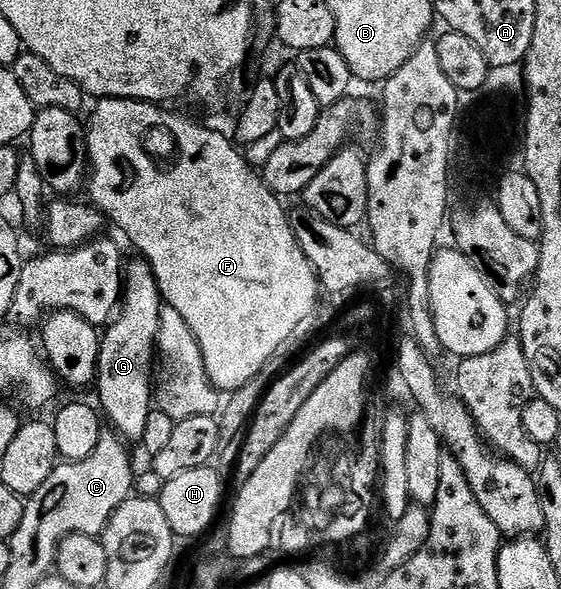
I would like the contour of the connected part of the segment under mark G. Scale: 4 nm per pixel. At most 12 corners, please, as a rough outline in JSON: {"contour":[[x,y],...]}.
{"contour":[[148,262],[123,271],[95,391],[140,443],[153,402],[163,299]]}

